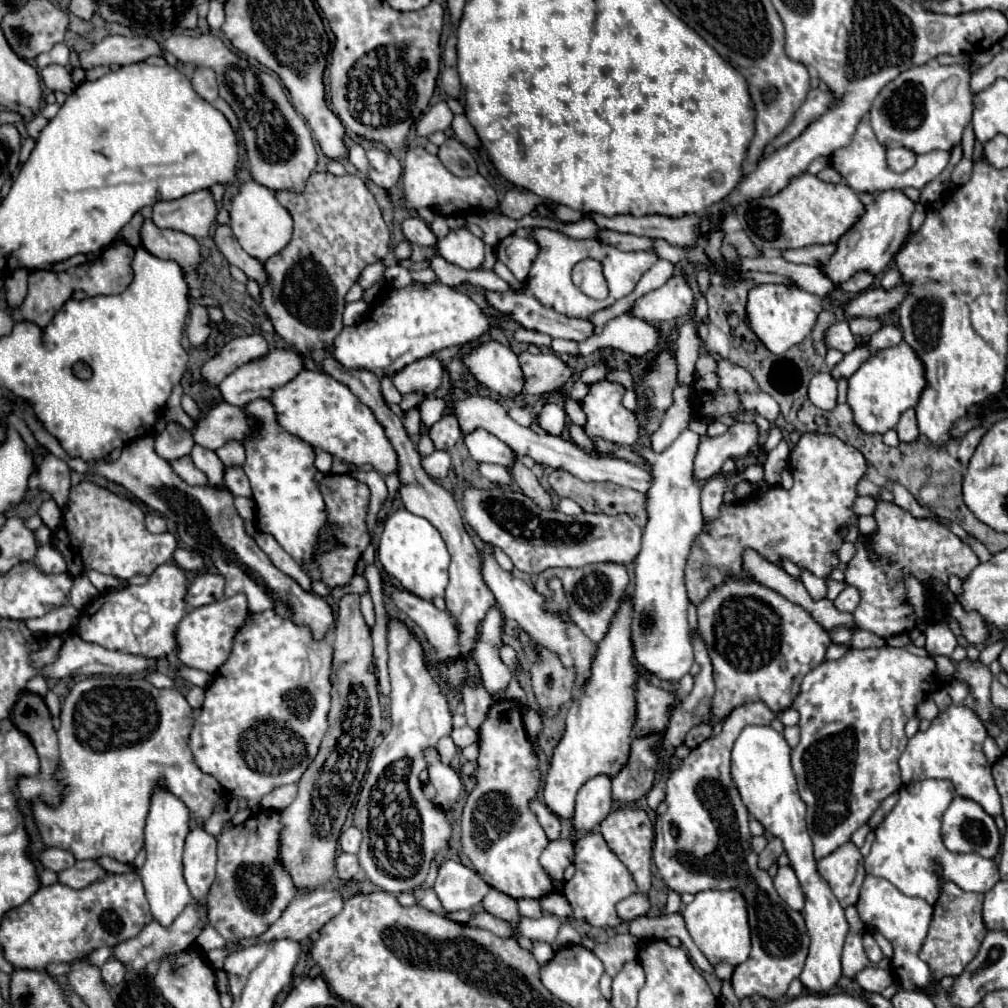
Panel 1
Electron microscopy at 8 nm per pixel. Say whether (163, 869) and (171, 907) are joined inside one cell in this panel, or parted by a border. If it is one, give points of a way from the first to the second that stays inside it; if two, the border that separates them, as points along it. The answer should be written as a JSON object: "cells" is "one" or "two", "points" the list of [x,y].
{"cells":"one","points":[[163,906]]}

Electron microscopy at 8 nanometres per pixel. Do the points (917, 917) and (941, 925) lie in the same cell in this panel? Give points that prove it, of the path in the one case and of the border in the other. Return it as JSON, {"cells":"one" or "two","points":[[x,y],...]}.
{"cells":"two","points":[[935,906],[927,937],[919,951],[919,959],[922,959],[929,965],[931,975],[935,981]]}

